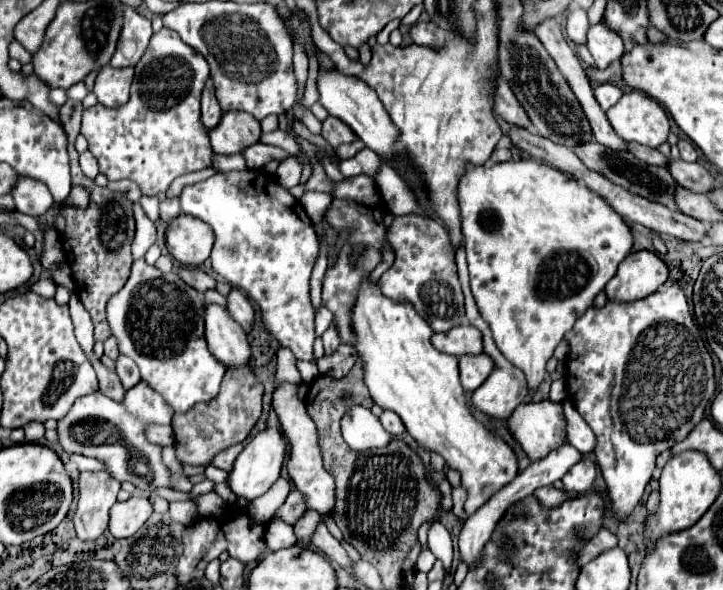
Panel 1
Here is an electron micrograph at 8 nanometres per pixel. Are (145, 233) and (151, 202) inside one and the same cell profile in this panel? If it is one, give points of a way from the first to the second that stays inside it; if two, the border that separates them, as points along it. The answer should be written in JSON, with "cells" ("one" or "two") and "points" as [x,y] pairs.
{"cells":"two","points":[[138,202],[138,204],[143,208],[143,211],[147,214],[147,217],[149,217],[151,221],[158,223]]}

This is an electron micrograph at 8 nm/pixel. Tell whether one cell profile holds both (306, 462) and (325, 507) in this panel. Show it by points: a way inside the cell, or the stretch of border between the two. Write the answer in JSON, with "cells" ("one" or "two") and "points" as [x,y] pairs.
{"cells":"one","points":[[323,491]]}

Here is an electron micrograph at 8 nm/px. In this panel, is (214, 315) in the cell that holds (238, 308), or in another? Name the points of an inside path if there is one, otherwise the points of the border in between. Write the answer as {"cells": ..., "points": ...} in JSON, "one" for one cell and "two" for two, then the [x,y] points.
{"cells":"two","points":[[224,307],[229,312],[229,315],[237,323],[239,323],[239,325],[247,333]]}

